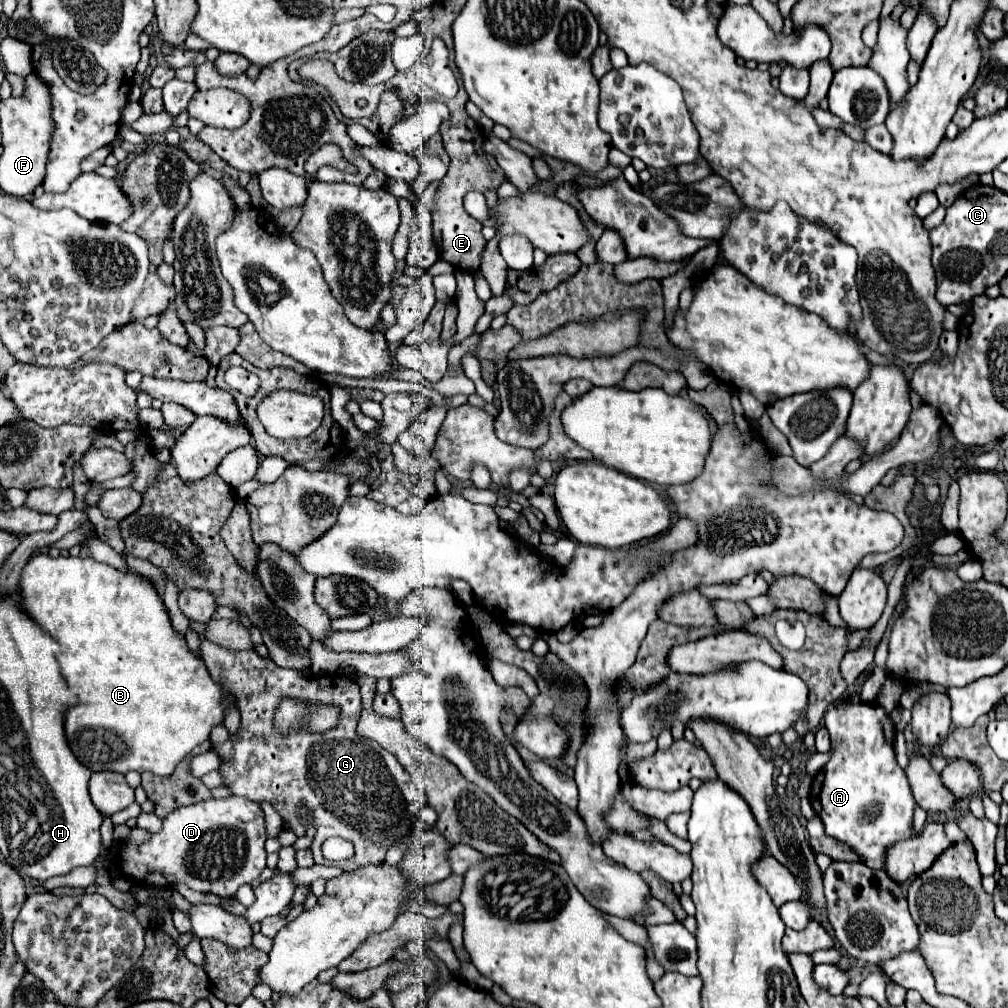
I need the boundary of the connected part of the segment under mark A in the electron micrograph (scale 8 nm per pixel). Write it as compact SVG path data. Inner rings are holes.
M846 702L844 708L830 706L824 716L824 724L830 732L832 754L826 766L814 776L814 782L810 788L810 802L816 814L820 816L820 820L824 822L828 836L842 840L844 844L850 844L862 856L868 868L884 870L888 848L900 840L916 836L914 824L912 824L916 802L914 802L906 772L896 762L894 722L878 702L860 702L860 704Z

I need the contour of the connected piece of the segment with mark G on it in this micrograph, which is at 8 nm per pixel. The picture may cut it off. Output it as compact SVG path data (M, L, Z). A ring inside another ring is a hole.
M202 640L200 654L202 654L210 674L228 692L234 692L234 696L238 698L242 726L236 736L230 736L228 742L214 746L222 758L220 774L224 776L224 784L232 790L232 794L238 794L238 796L244 796L244 798L256 800L256 802L268 800L280 812L284 828L292 830L296 836L306 834L306 824L302 822L302 818L298 814L298 808L304 806L312 814L314 828L316 828L316 838L312 844L314 860L324 866L338 866L344 872L366 866L366 864L380 864L382 852L386 852L386 848L392 842L402 840L404 836L412 834L412 824L418 820L418 806L410 806L402 792L402 786L406 786L410 782L410 774L402 768L398 758L394 758L388 750L384 750L376 742L370 742L356 734L356 724L358 724L360 710L362 710L360 686L356 684L356 680L346 680L338 674L318 676L318 678L302 678L302 674L298 674L296 670L278 668L270 658L260 658L254 650L236 652L236 650L222 648L210 640ZM284 698L336 704L340 708L338 726L334 726L332 730L328 730L324 734L308 734L302 728L290 730L288 736L276 732L276 728L272 726L274 712ZM332 836L354 842L354 850L356 850L354 858L342 860L342 862L326 860L322 856L322 844L324 844L324 840L328 840Z

